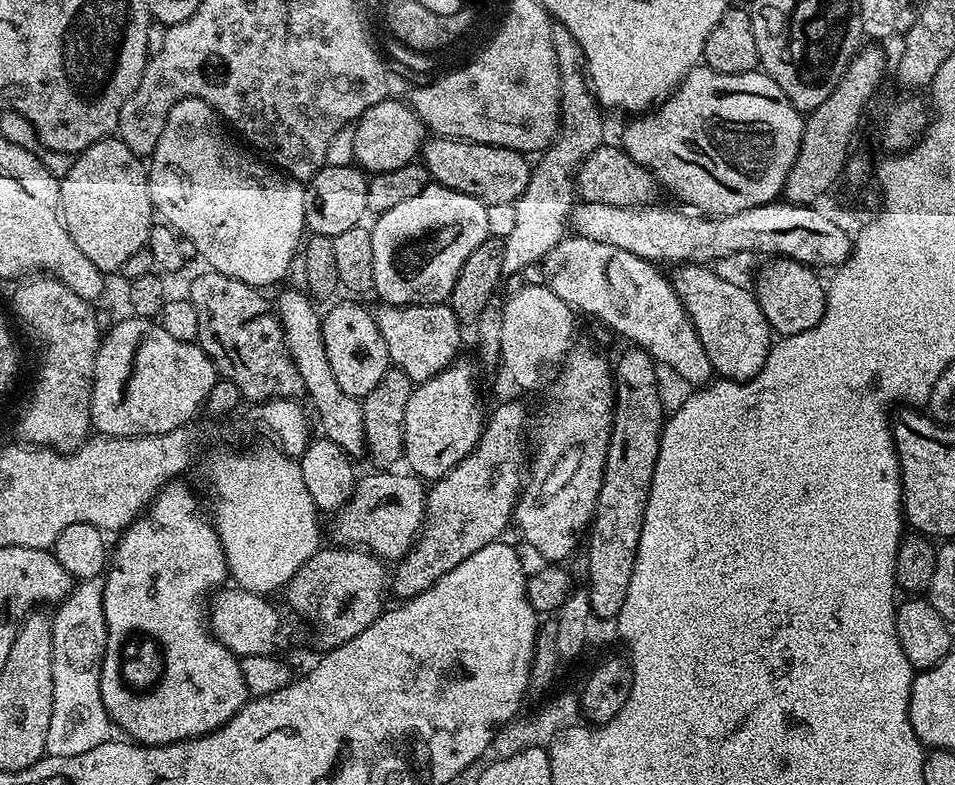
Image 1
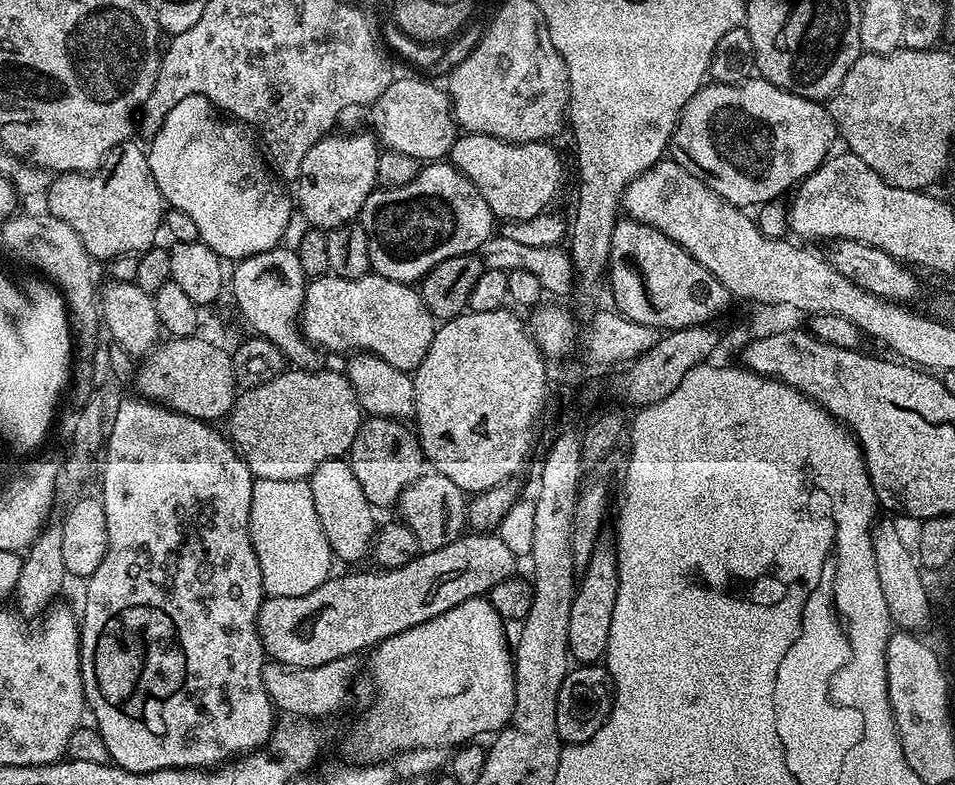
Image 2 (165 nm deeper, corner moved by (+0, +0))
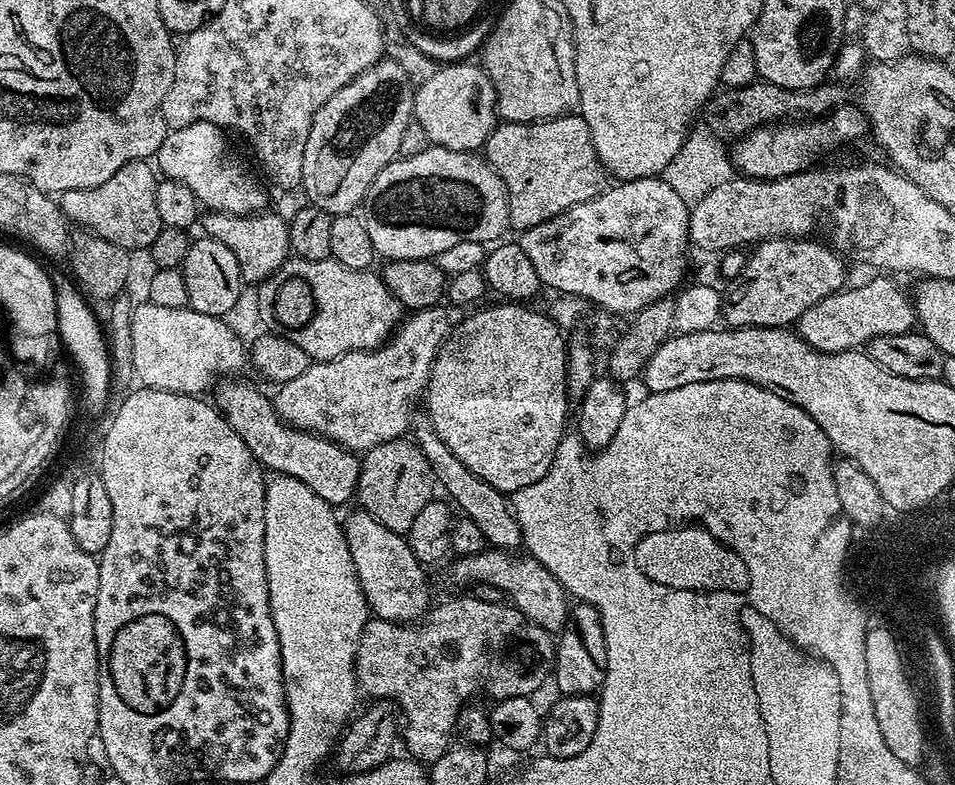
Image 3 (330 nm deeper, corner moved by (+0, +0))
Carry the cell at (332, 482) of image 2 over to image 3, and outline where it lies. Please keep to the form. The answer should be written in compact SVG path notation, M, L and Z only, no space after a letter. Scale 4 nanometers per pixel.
M355 511L343 517L342 527L371 615L377 620L389 620L395 624L419 621L430 608L428 580L424 577L425 565L420 563L401 533L386 530L382 522L378 522L366 511Z

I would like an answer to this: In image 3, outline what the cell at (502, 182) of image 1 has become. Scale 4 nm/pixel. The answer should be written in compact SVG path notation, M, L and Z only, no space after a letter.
M579 114L539 120L533 124L497 123L490 138L484 143L482 155L498 174L498 178L502 178L504 189L508 192L508 223L513 229L516 228L517 233L570 210L570 206L578 202L594 198L602 191L602 185L605 183L603 180L606 180L606 173L590 138L590 130Z

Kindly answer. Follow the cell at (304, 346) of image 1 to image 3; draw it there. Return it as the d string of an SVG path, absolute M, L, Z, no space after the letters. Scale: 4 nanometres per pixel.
M271 210L250 216L230 216L227 212L209 211L203 217L203 224L205 237L222 242L222 246L230 246L230 250L234 250L234 258L238 258L238 266L245 285L259 286L290 258L288 220L275 216Z

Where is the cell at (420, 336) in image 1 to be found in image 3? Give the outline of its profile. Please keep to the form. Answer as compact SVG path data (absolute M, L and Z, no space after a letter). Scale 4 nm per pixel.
M289 258L258 286L256 308L263 327L300 346L312 362L333 360L347 352L370 352L397 331L406 312L390 294L383 275L374 273L350 270L331 258Z

